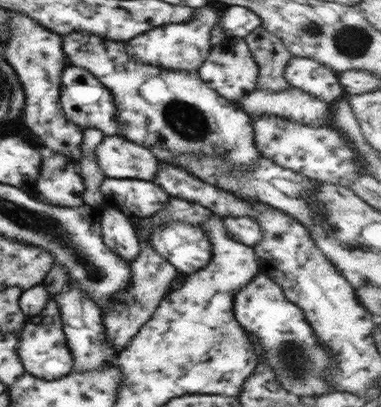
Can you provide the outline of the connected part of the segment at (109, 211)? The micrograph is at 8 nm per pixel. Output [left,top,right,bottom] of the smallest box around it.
[101,205,141,262]

